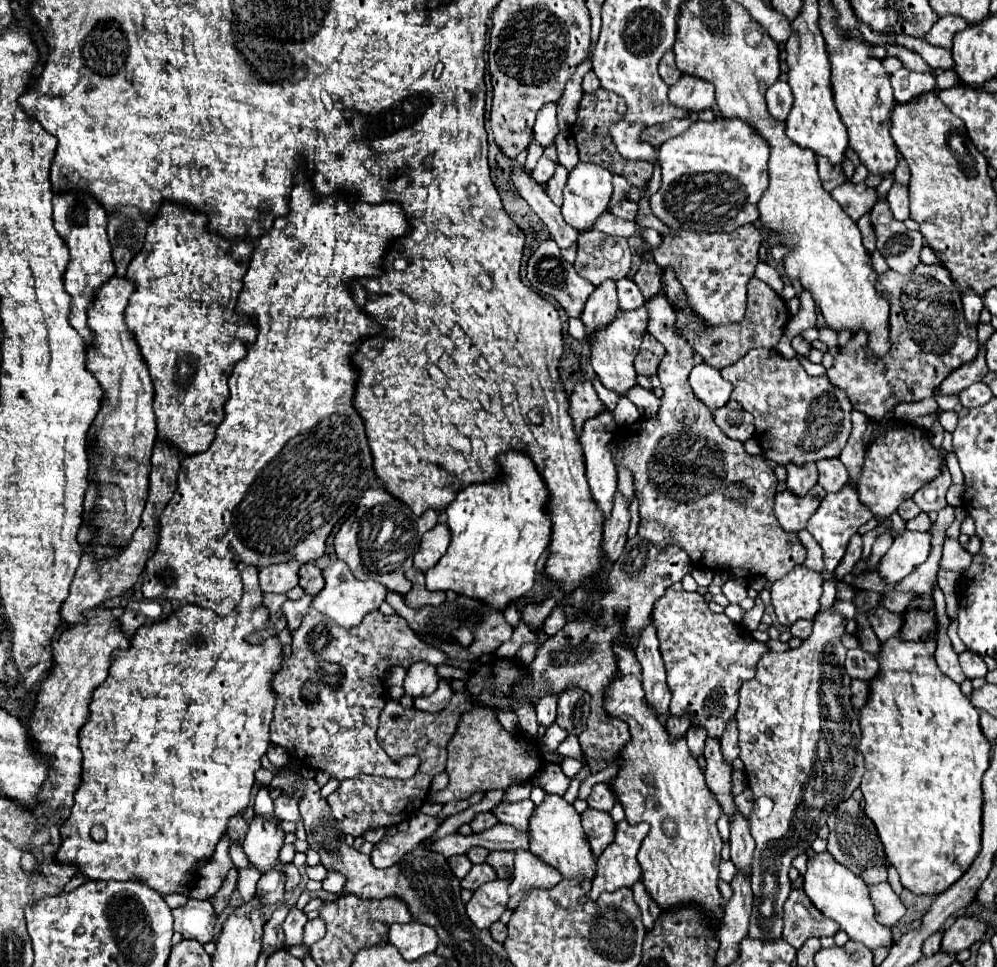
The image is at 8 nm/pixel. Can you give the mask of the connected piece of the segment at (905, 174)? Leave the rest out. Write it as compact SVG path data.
M897 152L897 166L895 166L895 174L893 176L895 176L895 182L909 184L909 168L907 168L907 162L901 156L901 152Z

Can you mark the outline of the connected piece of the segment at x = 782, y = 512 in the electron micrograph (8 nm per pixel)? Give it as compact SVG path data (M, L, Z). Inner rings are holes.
M819 484L813 486L809 494L811 496L795 496L793 492L785 490L775 496L775 516L787 532L803 530L807 520L825 498L825 490Z

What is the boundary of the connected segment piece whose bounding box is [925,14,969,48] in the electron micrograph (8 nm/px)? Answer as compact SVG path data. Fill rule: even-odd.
M941 16L933 26L931 30L925 34L925 40L929 40L929 44L937 44L937 46L943 46L943 48L951 48L953 44L953 36L961 30L965 30L969 24L965 20L961 20L959 16Z

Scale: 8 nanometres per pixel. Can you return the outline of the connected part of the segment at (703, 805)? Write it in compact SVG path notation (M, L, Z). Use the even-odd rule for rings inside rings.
M615 638L613 654L617 658L617 674L605 692L605 714L611 718L623 718L629 724L631 742L619 750L619 772L609 788L615 800L623 806L627 822L649 822L651 826L637 856L643 870L641 882L661 910L697 904L709 920L721 924L723 900L717 888L719 852L723 846L717 832L721 808L717 808L717 800L709 792L703 770L691 756L685 738L671 740L665 726L659 722L657 712L645 702L645 692L641 688L641 664L635 658L633 646L629 646L629 640ZM641 774L653 776L657 786L649 788L643 784ZM665 818L677 824L675 840L667 838L661 830Z

